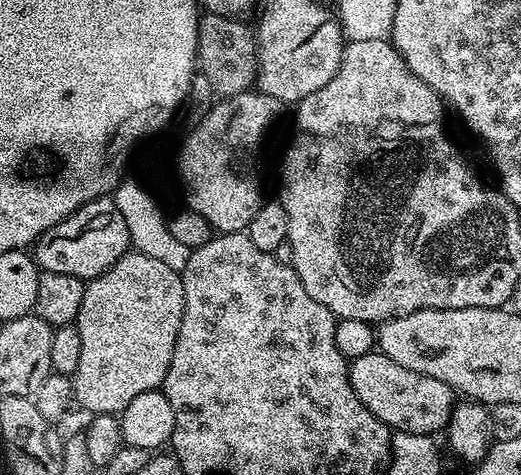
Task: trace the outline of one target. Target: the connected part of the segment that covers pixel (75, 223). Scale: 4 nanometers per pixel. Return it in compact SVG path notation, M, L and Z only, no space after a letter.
M101 199L86 203L65 221L47 229L34 242L34 260L43 272L74 275L87 283L114 267L114 263L129 252L131 243L126 219L122 219L122 211L116 209L115 200Z

